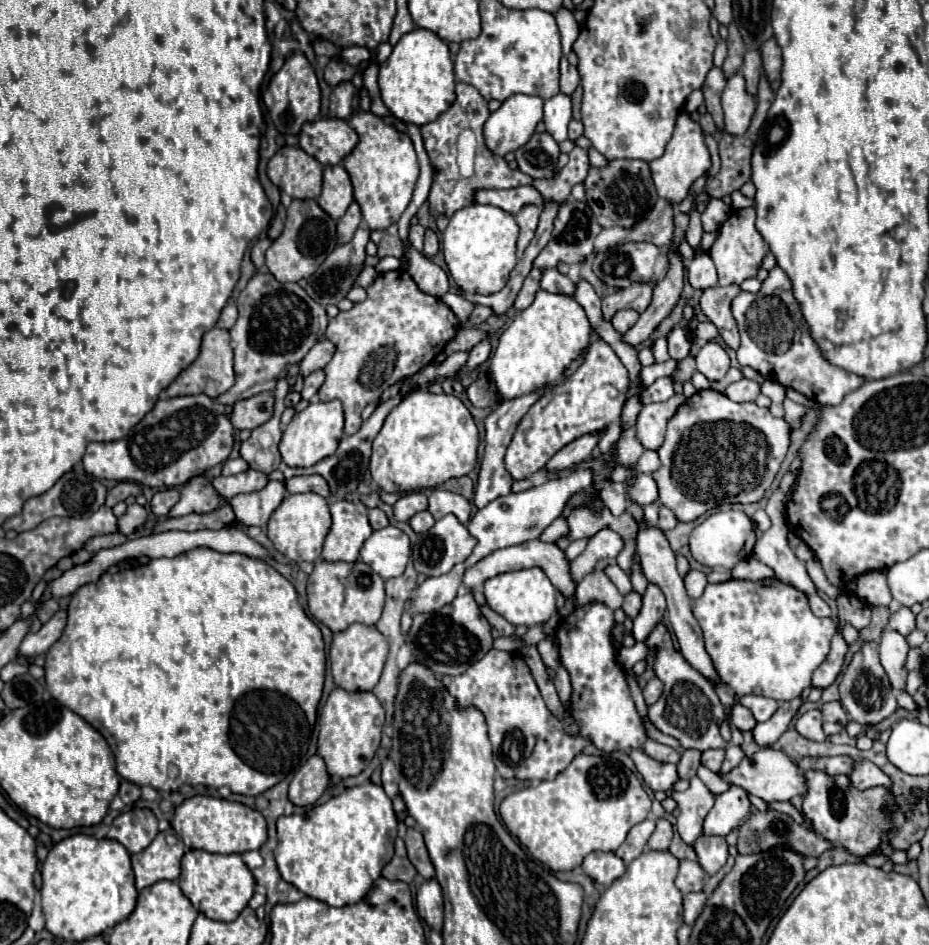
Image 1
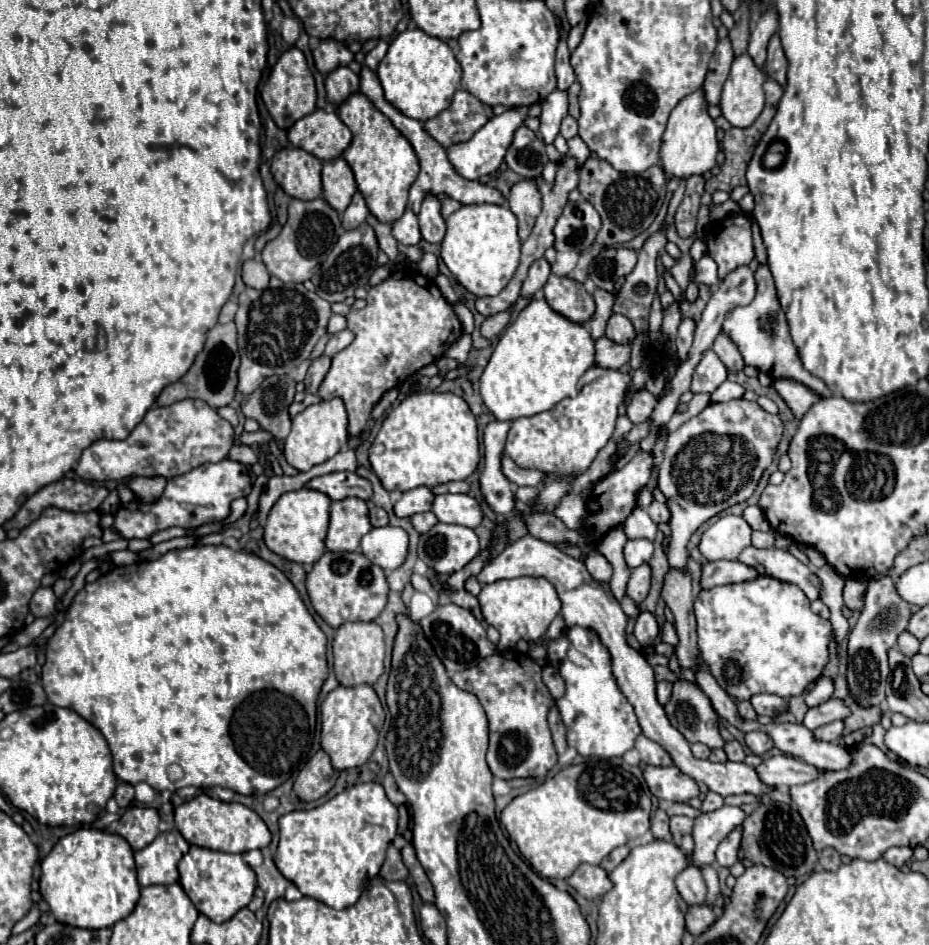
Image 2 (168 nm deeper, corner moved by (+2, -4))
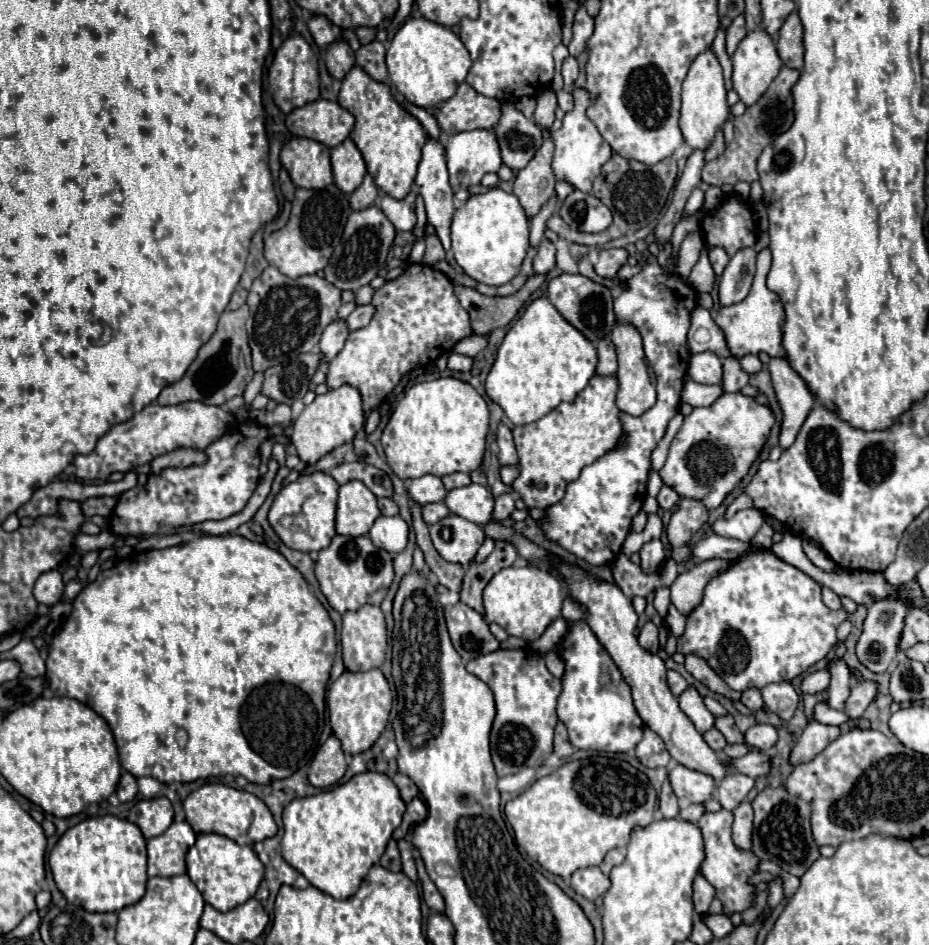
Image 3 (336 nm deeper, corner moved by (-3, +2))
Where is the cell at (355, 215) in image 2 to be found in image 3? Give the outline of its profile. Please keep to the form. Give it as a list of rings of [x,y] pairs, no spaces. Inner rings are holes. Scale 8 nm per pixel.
[[[370,175],[364,177],[362,185],[350,195],[350,207],[352,211],[362,211],[362,209],[368,209],[378,197],[378,189],[374,185],[374,179]]]

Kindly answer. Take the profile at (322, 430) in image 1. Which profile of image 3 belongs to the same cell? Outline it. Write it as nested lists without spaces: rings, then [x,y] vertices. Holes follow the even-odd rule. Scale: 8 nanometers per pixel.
[[[342,385],[338,389],[330,389],[324,395],[316,395],[316,399],[304,407],[300,417],[294,421],[294,431],[290,441],[298,457],[304,463],[314,465],[322,455],[352,441],[362,427],[364,427],[364,411],[362,411],[360,393],[350,385]]]

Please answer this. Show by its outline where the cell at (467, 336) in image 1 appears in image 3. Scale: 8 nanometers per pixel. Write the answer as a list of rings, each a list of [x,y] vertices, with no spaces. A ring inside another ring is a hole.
[[[532,275],[524,283],[524,287],[510,297],[486,297],[480,295],[476,289],[468,289],[462,285],[456,285],[454,291],[470,315],[474,333],[488,335],[498,327],[506,327],[518,315],[520,307],[528,301],[528,297],[542,285],[544,279],[544,275]]]

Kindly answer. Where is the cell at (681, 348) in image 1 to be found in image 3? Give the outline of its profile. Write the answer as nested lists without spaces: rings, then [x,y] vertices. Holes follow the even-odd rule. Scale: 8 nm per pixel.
[[[696,307],[692,311],[690,329],[688,329],[688,349],[690,353],[714,351],[720,357],[728,357],[728,347],[722,329],[710,317],[710,311],[704,307]]]

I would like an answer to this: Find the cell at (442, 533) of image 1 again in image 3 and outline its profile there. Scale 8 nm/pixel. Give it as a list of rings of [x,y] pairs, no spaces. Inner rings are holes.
[[[448,515],[430,527],[430,537],[442,559],[468,567],[486,535],[480,525]]]

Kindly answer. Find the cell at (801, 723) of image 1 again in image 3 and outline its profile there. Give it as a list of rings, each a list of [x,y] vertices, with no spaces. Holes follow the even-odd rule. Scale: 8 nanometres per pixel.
[[[870,681],[854,683],[852,689],[850,689],[850,695],[848,695],[846,703],[844,703],[844,713],[850,719],[862,717],[864,709],[870,705],[870,701],[874,699],[874,695],[876,695],[876,683],[870,683]]]

